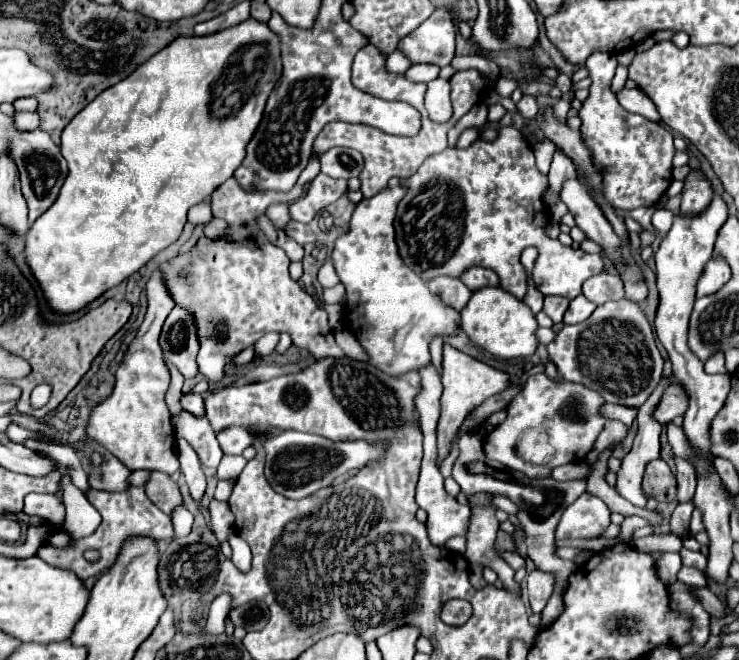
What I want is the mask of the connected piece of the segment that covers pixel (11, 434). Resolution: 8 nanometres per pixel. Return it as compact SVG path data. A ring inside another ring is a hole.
M9 424L7 430L5 430L5 434L7 434L7 438L13 440L13 442L23 442L23 440L27 440L27 438L33 438L33 440L45 440L41 434L23 430L23 428L19 428L17 424Z

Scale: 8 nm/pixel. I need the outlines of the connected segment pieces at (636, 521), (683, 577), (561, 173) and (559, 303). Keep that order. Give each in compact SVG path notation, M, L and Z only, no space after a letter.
M629 516L629 518L625 518L625 522L621 524L621 538L623 540L631 540L631 534L633 534L633 530L635 528L641 528L641 526L649 526L649 522L645 520L645 518L641 518L641 516Z
M683 566L677 574L677 580L685 582L685 584L691 584L691 586L707 586L705 574L697 568L691 568L691 566Z
M555 154L551 170L549 170L549 194L559 198L565 180L575 178L575 176L577 176L577 172L575 172L573 162L567 156L563 156L563 154Z
M545 296L545 304L543 304L543 312L553 320L553 322L561 322L563 314L567 310L569 300L567 298L559 298L559 296Z

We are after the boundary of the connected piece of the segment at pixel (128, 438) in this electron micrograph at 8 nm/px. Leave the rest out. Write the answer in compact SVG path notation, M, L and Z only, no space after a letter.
M157 268L151 274L145 292L149 300L145 320L139 326L137 336L129 344L123 362L115 374L117 384L113 394L91 412L87 434L93 436L99 444L103 444L113 456L123 460L123 464L129 470L147 468L147 470L173 474L179 470L179 460L175 456L171 414L165 404L165 392L169 388L169 370L163 362L159 334L165 318L175 306L175 300L171 298L165 286L165 276L161 268Z

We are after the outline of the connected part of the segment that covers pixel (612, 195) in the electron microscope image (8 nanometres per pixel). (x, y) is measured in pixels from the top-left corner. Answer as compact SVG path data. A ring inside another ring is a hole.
M595 52L585 62L585 68L589 70L593 84L579 110L581 136L591 152L595 168L603 176L601 192L613 208L633 210L639 206L653 206L671 184L671 160L675 156L673 132L659 122L647 120L641 114L631 114L619 106L611 90L611 80L617 68L613 54Z

